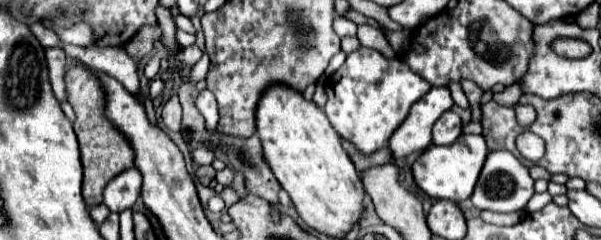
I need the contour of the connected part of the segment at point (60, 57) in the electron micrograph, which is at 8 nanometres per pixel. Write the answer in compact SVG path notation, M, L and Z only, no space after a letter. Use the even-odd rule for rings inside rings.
M59 47L45 49L45 55L47 55L47 63L49 63L49 73L51 73L51 85L53 85L53 91L55 91L55 95L59 97L59 101L65 103L67 101L67 93L65 93L63 73L65 73L67 57L65 57L65 53L63 53Z

